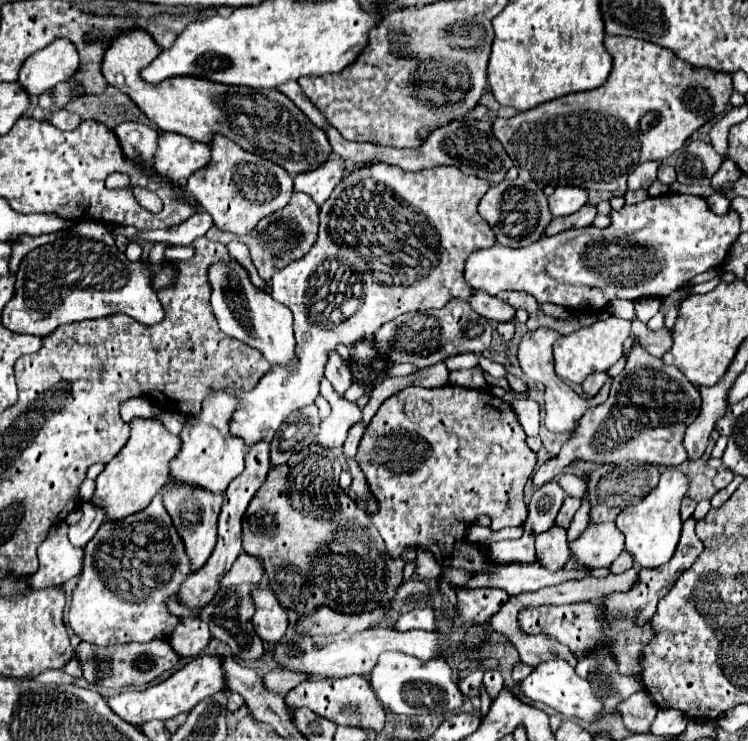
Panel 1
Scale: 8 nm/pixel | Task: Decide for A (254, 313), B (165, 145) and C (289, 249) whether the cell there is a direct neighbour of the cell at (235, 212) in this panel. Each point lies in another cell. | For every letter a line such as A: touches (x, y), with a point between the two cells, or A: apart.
A: apart
B: touches (202, 167)
C: touches (257, 222)

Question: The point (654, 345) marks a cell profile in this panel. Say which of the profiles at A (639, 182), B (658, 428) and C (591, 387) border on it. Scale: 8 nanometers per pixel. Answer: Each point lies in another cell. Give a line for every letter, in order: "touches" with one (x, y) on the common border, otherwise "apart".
A: apart
B: touches (647, 351)
C: apart

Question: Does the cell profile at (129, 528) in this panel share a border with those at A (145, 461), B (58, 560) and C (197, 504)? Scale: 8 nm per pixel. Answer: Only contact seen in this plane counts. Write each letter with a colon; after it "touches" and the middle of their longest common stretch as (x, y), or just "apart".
A: touches (133, 513)
B: touches (82, 562)
C: touches (176, 530)

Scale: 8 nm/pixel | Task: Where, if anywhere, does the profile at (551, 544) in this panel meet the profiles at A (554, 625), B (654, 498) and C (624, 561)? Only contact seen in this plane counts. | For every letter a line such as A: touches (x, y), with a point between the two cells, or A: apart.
A: apart
B: apart
C: apart

